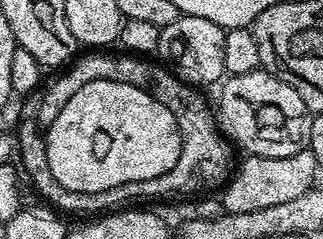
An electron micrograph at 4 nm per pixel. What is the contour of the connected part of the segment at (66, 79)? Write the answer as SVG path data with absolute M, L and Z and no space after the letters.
M84 51L79 54L48 86L43 86L44 94L40 97L40 106L34 110L36 124L47 127L58 119L58 111L70 103L70 95L76 94L86 83L91 81L113 81L114 83L130 83L130 87L149 90L158 103L162 103L172 113L183 115L192 113L192 145L185 144L180 150L180 158L170 171L158 175L154 179L122 183L120 185L120 207L129 206L134 199L152 200L154 197L176 197L179 193L203 194L205 191L216 191L227 182L233 168L232 153L229 142L222 136L217 122L214 120L214 109L204 102L199 88L187 81L180 80L171 69L144 55L133 55L127 51Z

